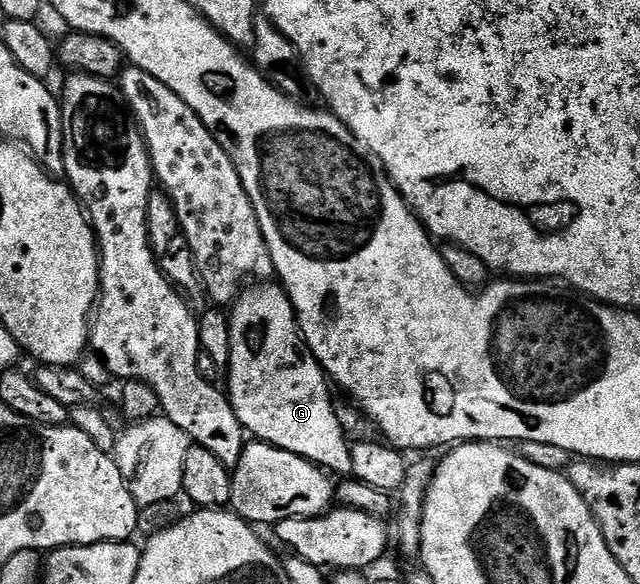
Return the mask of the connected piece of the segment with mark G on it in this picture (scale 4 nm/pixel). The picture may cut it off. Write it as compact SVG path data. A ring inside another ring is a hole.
M270 281L247 286L232 310L228 315L232 341L228 391L234 397L250 395L249 434L309 459L331 476L353 476L352 443L346 440L346 431L330 400L331 384L298 330L298 316L285 290Z

